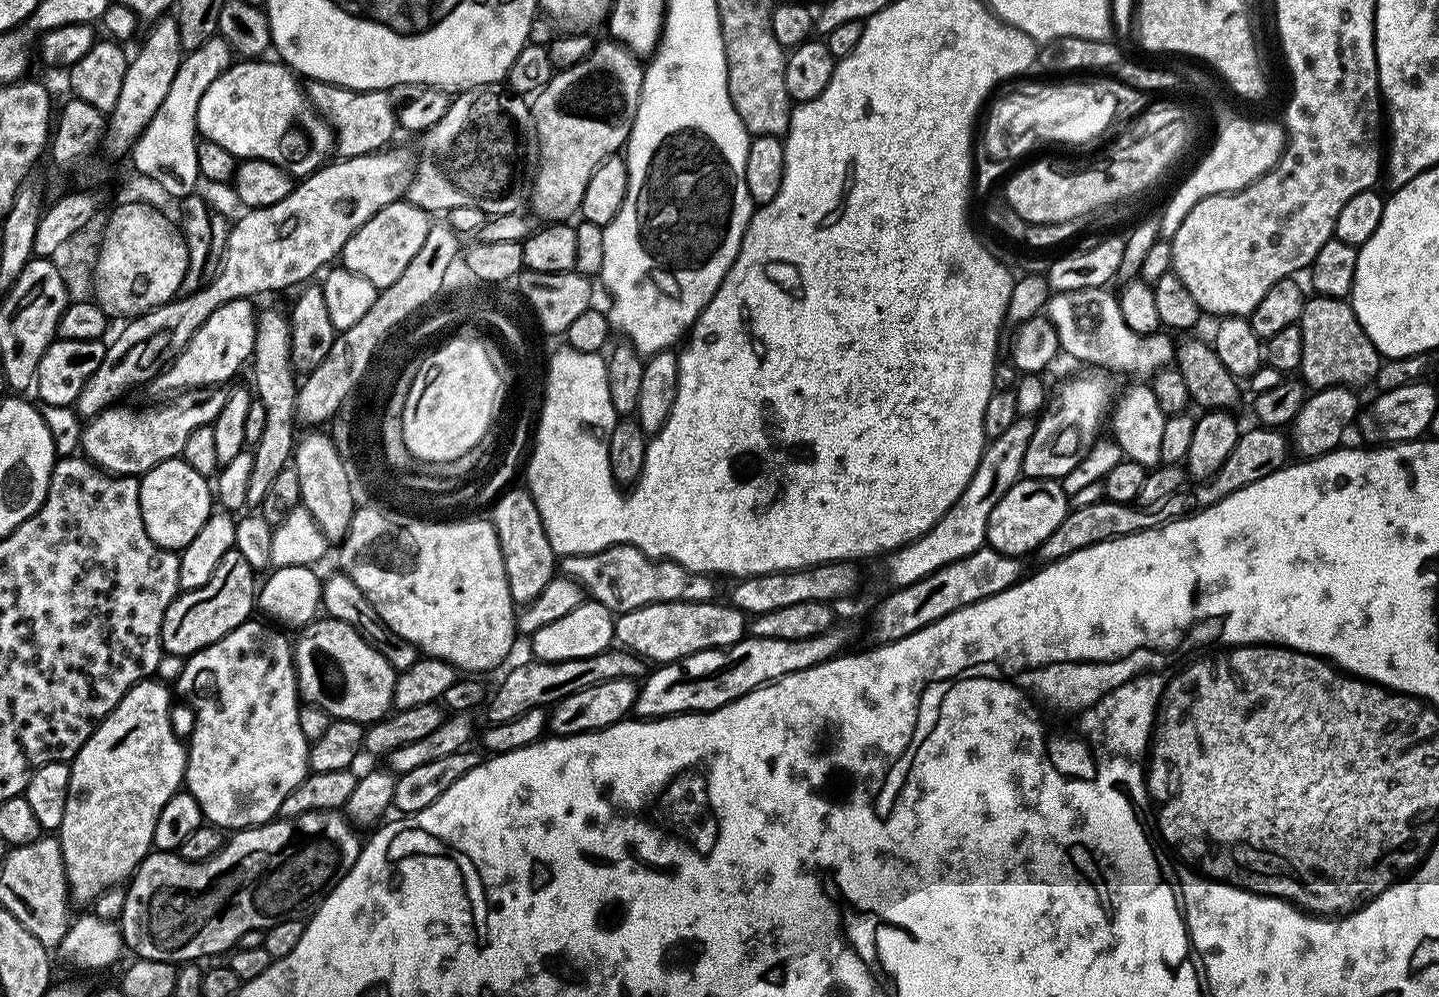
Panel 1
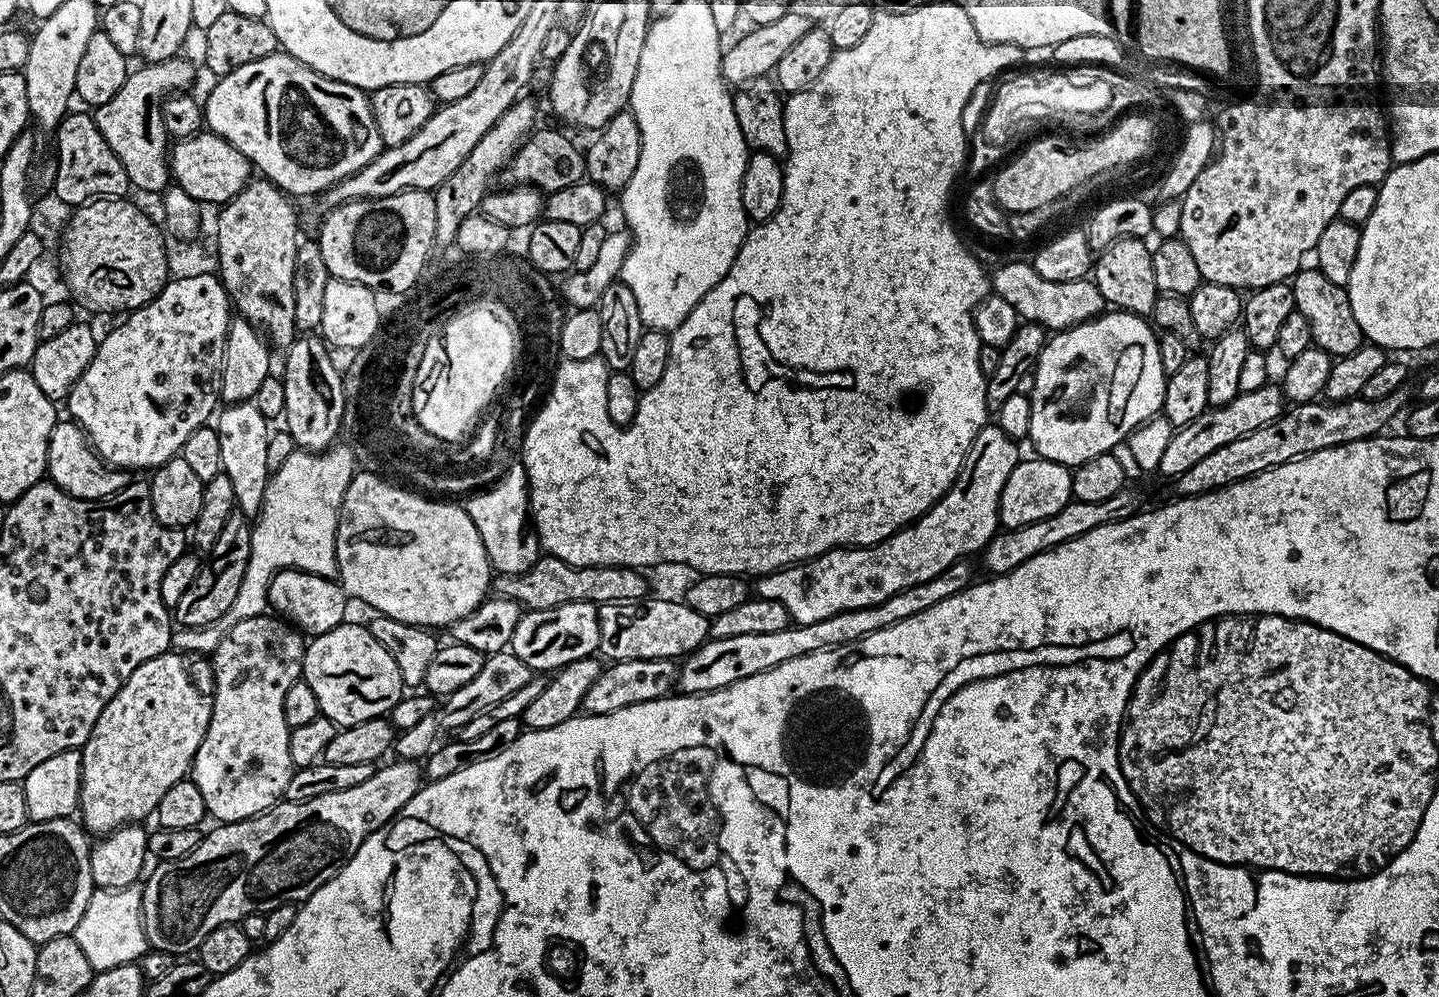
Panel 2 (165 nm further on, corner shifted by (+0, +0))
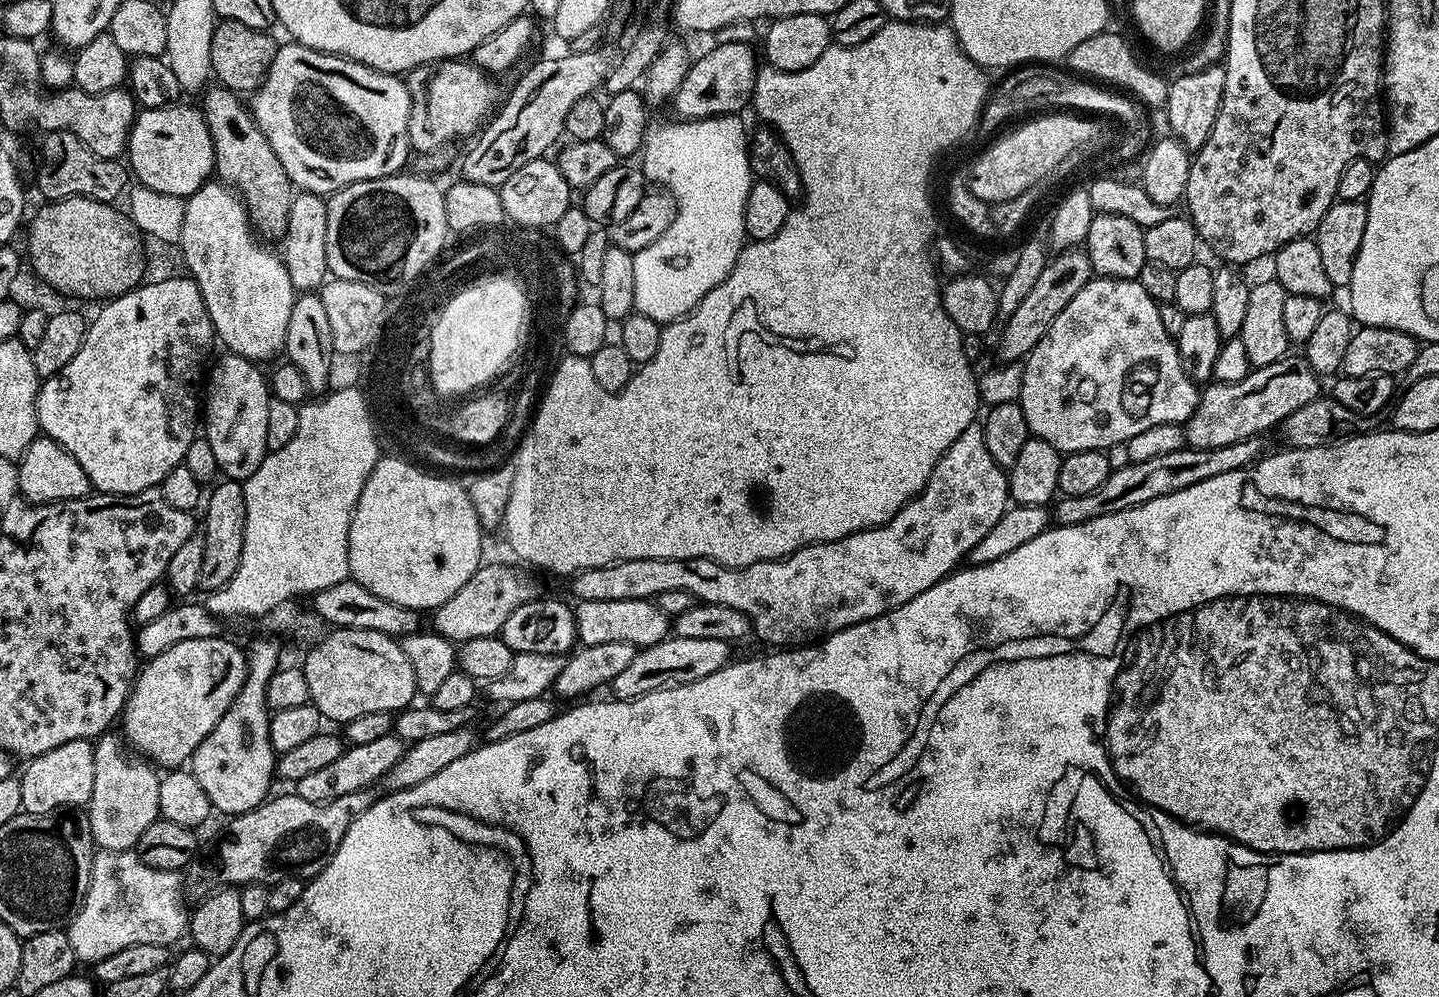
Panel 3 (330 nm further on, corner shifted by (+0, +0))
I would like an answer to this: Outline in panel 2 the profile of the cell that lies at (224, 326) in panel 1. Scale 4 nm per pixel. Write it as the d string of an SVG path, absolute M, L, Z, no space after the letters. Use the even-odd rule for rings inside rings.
M216 274L195 275L194 278L169 279L163 290L151 302L127 313L121 319L124 321L105 340L103 337L97 343L96 353L90 362L90 366L86 366L82 378L78 378L78 382L70 390L66 401L67 415L84 429L84 433L88 435L91 447L96 455L101 456L107 464L121 470L133 470L132 468L155 470L177 455L186 442L186 438L190 438L190 434L194 434L194 430L205 427L217 411L216 404L218 405L220 400L220 372L224 368L224 351L226 350L228 328L231 326L233 319L234 305L229 300L228 292L224 289L224 284L221 282L219 275Z

